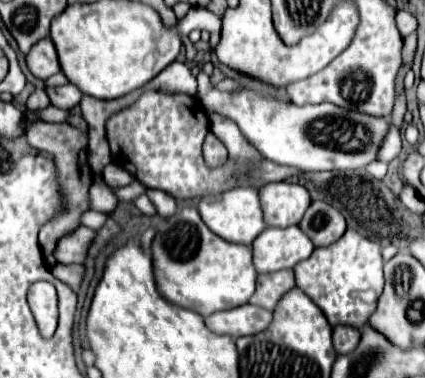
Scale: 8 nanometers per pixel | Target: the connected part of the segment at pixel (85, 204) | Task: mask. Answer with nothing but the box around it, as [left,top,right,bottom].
[27,121,93,255]

